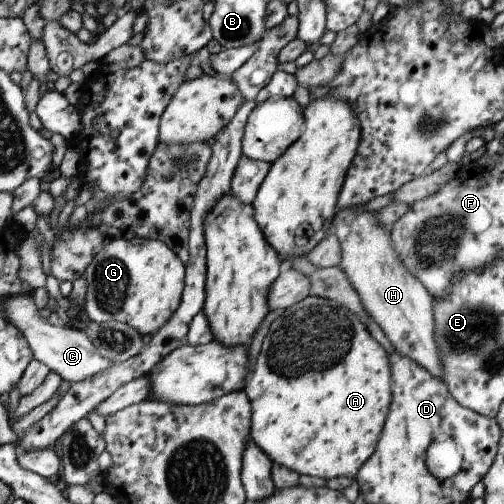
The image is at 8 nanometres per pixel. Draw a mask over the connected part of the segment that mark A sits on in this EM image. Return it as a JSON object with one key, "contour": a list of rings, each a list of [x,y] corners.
{"contour":[[[308,295],[300,302],[293,304],[290,308],[284,309],[266,331],[262,344],[260,345],[257,358],[254,360],[253,368],[245,380],[244,387],[241,389],[248,398],[250,416],[250,439],[258,446],[272,463],[284,466],[299,476],[309,475],[320,479],[332,479],[335,477],[354,478],[359,467],[371,456],[374,451],[377,439],[379,438],[382,424],[384,423],[386,412],[391,400],[390,368],[388,365],[388,354],[371,337],[366,330],[366,326],[349,312],[326,298]]]}

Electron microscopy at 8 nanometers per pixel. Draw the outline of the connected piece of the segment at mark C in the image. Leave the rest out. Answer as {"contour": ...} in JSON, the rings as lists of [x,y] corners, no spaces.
{"contour":[[[32,294],[9,295],[2,300],[2,309],[6,319],[20,332],[20,336],[28,343],[32,358],[53,372],[55,371],[63,380],[77,382],[105,371],[113,363],[95,351],[86,334],[73,327],[57,324],[53,325],[44,319],[33,303]]]}

